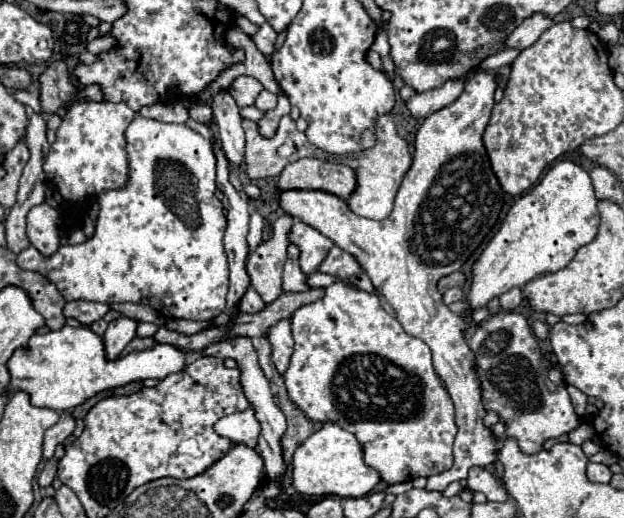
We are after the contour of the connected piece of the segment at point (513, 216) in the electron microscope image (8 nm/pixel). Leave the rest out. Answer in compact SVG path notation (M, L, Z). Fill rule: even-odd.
M569 160L557 162L537 186L513 204L499 232L473 264L471 290L467 294L471 310L489 304L493 296L501 296L513 286L525 286L541 274L565 268L575 252L595 238L597 228L599 210L589 174Z

